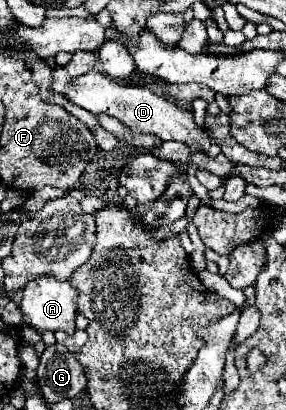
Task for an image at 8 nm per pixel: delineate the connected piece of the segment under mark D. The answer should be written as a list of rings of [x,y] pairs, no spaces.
[[[54,67],[54,85],[58,93],[68,97],[72,103],[84,107],[90,113],[106,113],[110,117],[116,117],[122,125],[126,125],[132,133],[146,133],[154,135],[160,141],[180,141],[184,145],[196,147],[202,153],[208,153],[210,149],[210,137],[204,129],[200,129],[194,121],[194,113],[190,109],[184,109],[148,87],[138,87],[138,85],[122,85],[98,71],[88,71],[86,75],[80,75],[72,79],[62,67]]]

